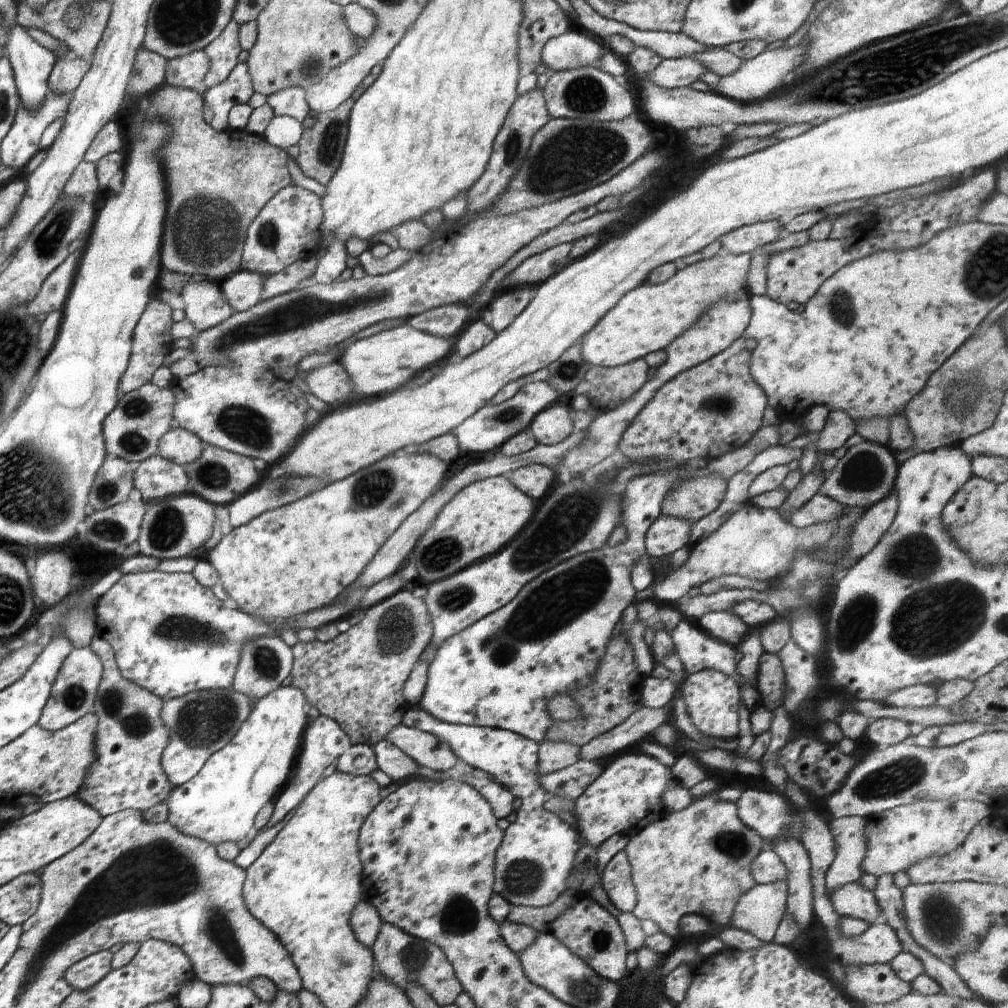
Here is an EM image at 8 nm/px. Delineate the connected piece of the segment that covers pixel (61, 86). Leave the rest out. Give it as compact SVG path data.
M78 57L74 60L57 60L56 68L52 68L52 72L49 74L49 92L56 90L56 94L71 98L90 66L91 62L80 60Z

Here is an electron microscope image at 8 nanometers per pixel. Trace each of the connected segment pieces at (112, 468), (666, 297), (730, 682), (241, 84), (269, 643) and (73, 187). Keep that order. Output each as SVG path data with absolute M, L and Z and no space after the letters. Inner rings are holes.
M106 456L104 464L96 472L92 490L90 490L90 504L94 510L108 508L116 502L128 498L128 492L135 488L135 464L126 462L123 458Z
M720 252L712 258L677 270L670 280L662 284L642 283L627 292L606 316L580 340L582 358L591 366L616 367L643 359L650 352L664 350L690 326L698 324L708 308L722 300L750 298L748 270L752 255L748 253Z
M702 670L685 677L680 694L686 704L686 712L690 714L692 724L705 736L732 740L739 733L740 713L742 707L740 686L734 678L716 672Z
M239 62L224 82L207 88L204 93L204 103L213 113L212 128L218 131L228 128L230 110L238 104L246 104L253 93L248 66Z
M260 636L256 640L248 640L242 648L242 654L240 654L240 660L238 663L238 668L236 668L236 674L233 678L233 689L236 692L241 692L246 694L248 698L253 698L258 700L274 690L280 688L280 684L284 678L288 678L288 675L291 674L292 666L294 664L294 657L292 649L282 640L279 636Z
M84 159L77 166L77 170L65 184L63 194L66 196L86 196L90 201L103 201L105 192L98 182L96 165L92 162L84 162Z

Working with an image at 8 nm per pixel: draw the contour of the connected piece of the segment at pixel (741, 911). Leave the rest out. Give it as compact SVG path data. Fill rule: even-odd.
M783 882L758 884L742 894L734 907L730 924L771 943L784 918L787 886Z

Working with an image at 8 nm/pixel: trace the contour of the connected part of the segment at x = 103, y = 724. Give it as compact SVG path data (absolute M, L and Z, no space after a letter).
M95 635L89 646L104 662L104 674L100 684L100 690L97 691L97 699L94 701L92 712L99 718L97 730L97 763L90 768L90 774L86 776L85 783L81 790L77 791L77 796L86 804L93 806L103 817L113 815L114 813L130 810L148 810L150 806L155 806L170 796L173 785L168 780L161 764L162 753L166 750L168 744L168 730L162 722L162 704L163 699L151 693L149 689L142 688L134 681L128 680L121 672L117 664L116 653L112 645L103 637Z

